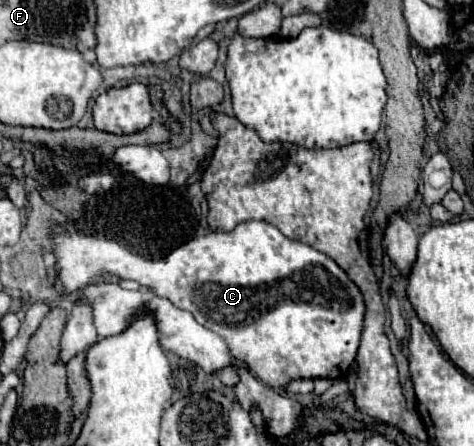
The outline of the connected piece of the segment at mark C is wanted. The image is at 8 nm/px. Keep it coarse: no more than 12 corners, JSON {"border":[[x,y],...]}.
{"border":[[265,221],[167,259],[51,227],[63,293],[133,279],[257,379],[343,377],[365,313]]}

